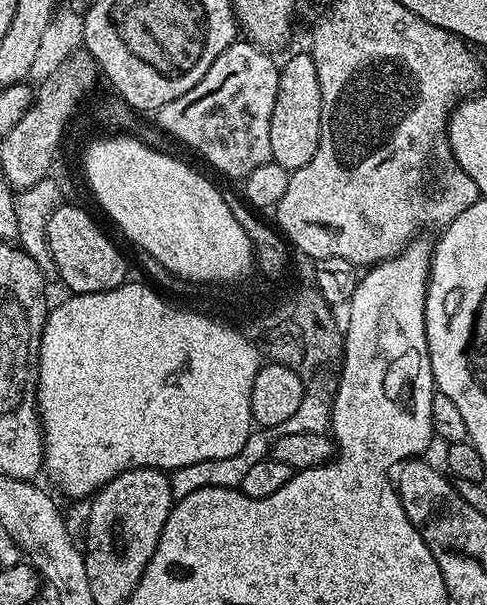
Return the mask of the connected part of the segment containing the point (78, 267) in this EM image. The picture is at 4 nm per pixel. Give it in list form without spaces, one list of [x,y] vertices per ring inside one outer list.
[[[59,205],[48,221],[48,233],[44,237],[44,247],[50,251],[50,259],[67,287],[67,292],[76,295],[111,291],[127,282],[126,259],[118,252],[118,247],[98,228],[98,223],[86,211],[78,207]]]

